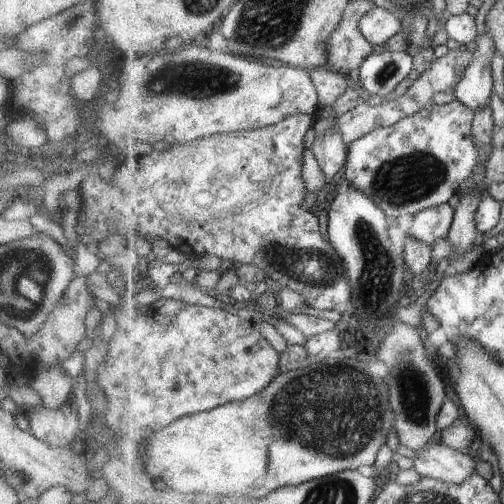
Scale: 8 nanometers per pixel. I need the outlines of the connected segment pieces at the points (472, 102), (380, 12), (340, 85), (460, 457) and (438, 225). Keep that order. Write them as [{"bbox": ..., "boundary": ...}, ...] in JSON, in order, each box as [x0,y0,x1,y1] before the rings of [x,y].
[{"bbox":[454,30,498,114],"boundary":[[[489,30],[478,36],[475,42],[473,60],[454,90],[456,98],[465,106],[469,106],[473,110],[473,114],[491,102],[491,92],[493,92],[491,64],[493,64],[495,52],[498,52]]]},{"bbox":[359,6,403,48],"boundary":[[[375,6],[359,23],[362,33],[371,44],[386,48],[387,42],[403,30],[403,20],[395,12]]]},{"bbox":[308,67,347,110],"boundary":[[[329,67],[311,68],[308,71],[318,92],[320,110],[331,108],[347,92],[347,74],[331,70]]]},{"bbox":[414,438,475,484],"boundary":[[[436,438],[414,457],[414,469],[421,477],[463,484],[475,474],[473,456],[447,446]]]},{"bbox":[405,203,455,249],"boundary":[[[448,203],[421,210],[413,215],[413,222],[405,234],[433,249],[435,242],[447,238],[450,227],[454,223],[454,214],[455,209]]]}]

